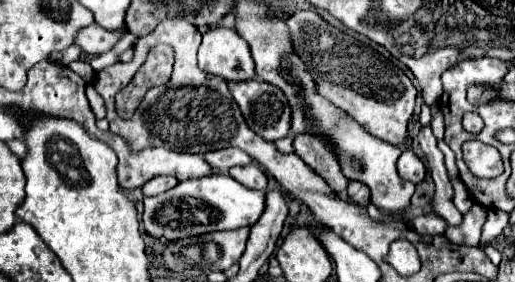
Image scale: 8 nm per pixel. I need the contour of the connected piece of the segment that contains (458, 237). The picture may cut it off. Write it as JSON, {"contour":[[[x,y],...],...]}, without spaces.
{"contour":[[[475,202],[473,207],[463,215],[461,225],[448,226],[445,232],[446,238],[458,246],[478,246],[487,214],[488,209]]]}

